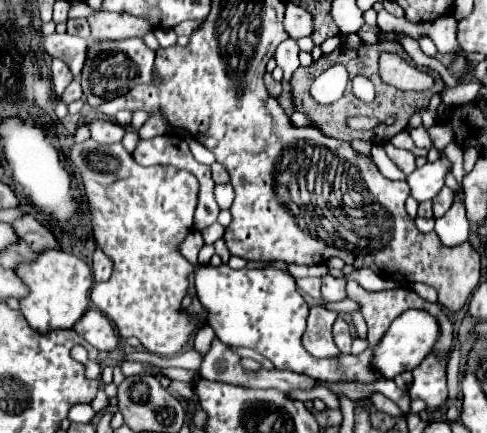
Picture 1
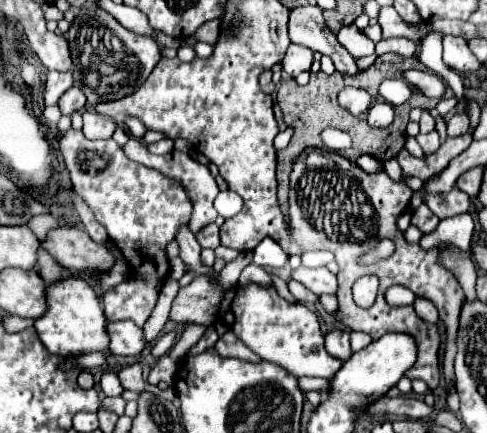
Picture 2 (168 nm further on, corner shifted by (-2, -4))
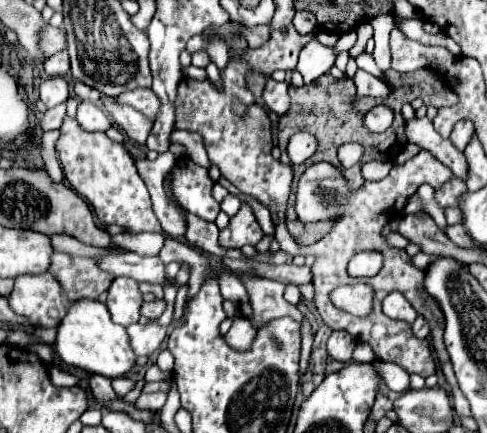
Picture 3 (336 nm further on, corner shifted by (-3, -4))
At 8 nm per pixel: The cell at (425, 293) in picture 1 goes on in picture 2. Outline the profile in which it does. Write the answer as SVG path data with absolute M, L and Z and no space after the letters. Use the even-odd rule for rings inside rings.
M417 298L413 306L415 306L415 312L417 312L419 318L423 318L423 320L427 320L427 322L437 322L437 320L439 320L437 308L433 308L433 304L429 304L429 300Z

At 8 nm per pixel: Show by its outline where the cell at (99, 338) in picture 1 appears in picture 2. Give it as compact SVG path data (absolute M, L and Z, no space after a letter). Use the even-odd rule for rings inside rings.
M121 320L121 322L107 322L107 328L113 354L139 356L143 352L147 340L143 336L143 328L139 328L137 324L133 324L131 320Z

